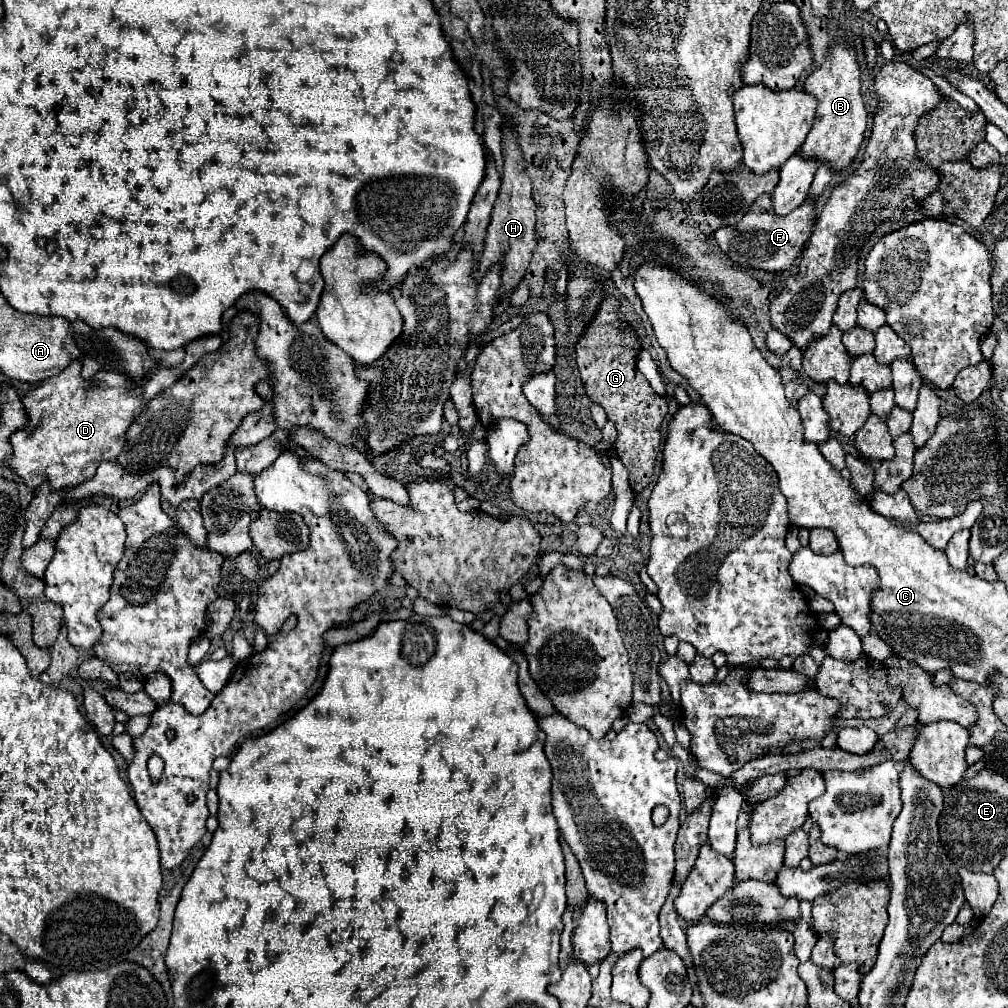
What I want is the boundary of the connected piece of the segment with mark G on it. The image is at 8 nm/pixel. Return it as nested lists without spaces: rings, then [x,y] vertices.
[[[607,297],[593,323],[587,327],[583,337],[579,339],[577,367],[581,371],[581,379],[585,383],[587,397],[601,405],[607,417],[617,427],[617,455],[625,469],[629,471],[629,483],[633,493],[641,493],[657,467],[657,457],[661,451],[661,423],[667,415],[667,401],[657,395],[649,381],[637,371],[637,353],[641,351],[641,343],[635,337],[635,329],[617,317],[619,301],[615,297]]]

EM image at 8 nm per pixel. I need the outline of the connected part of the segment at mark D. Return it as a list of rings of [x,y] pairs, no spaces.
[[[71,361],[65,371],[35,385],[21,397],[29,423],[23,431],[9,437],[13,455],[5,461],[5,465],[29,489],[37,487],[39,477],[49,481],[51,491],[75,487],[79,481],[93,477],[99,463],[115,461],[115,457],[123,451],[125,431],[143,409],[139,399],[143,389],[129,389],[127,385],[131,379],[119,373],[99,371],[95,379],[97,383],[85,381],[81,377],[81,363]]]

